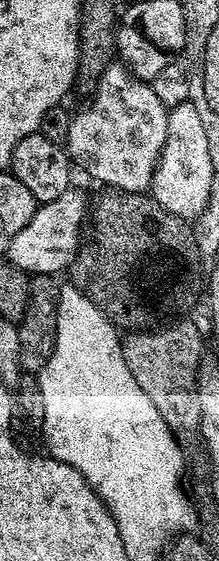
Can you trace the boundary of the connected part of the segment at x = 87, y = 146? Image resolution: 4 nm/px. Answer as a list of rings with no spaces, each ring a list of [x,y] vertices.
[[[113,63],[104,68],[102,76],[95,78],[96,94],[85,109],[75,110],[70,123],[70,135],[66,146],[67,154],[78,166],[81,165],[90,176],[116,191],[142,193],[151,186],[152,176],[160,161],[160,152],[166,143],[169,110],[154,95],[151,84],[139,81],[129,73],[123,63]]]

